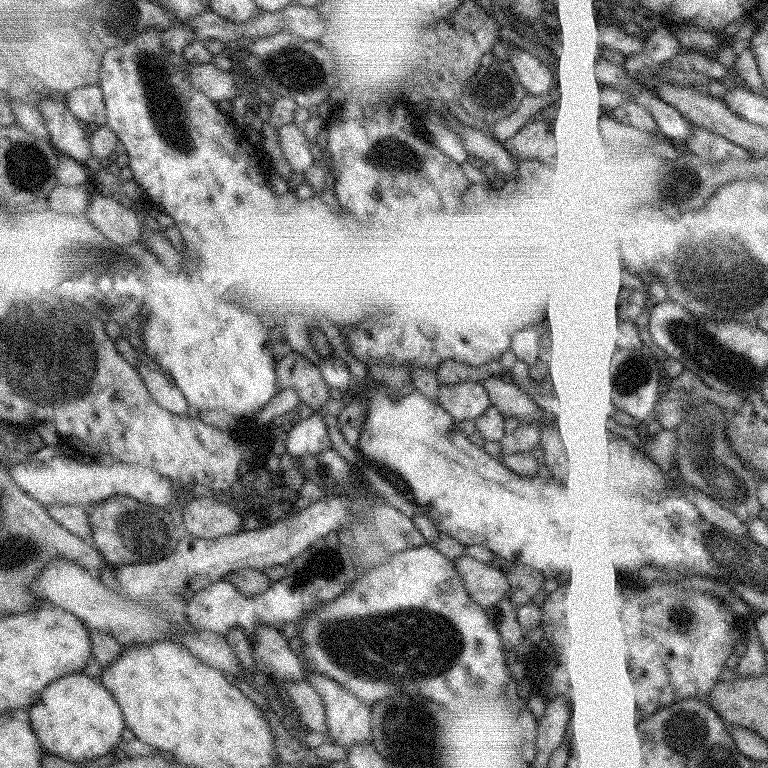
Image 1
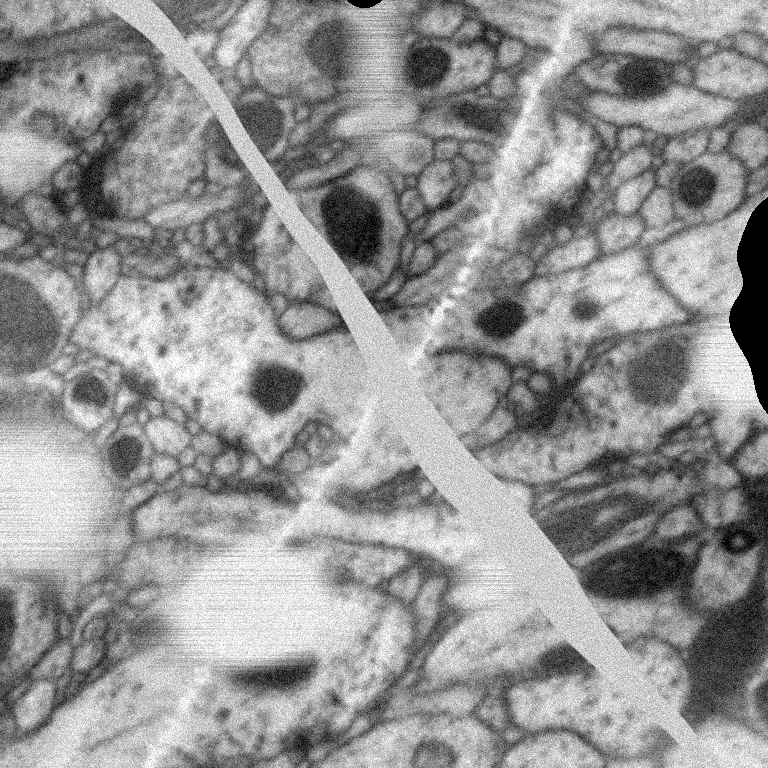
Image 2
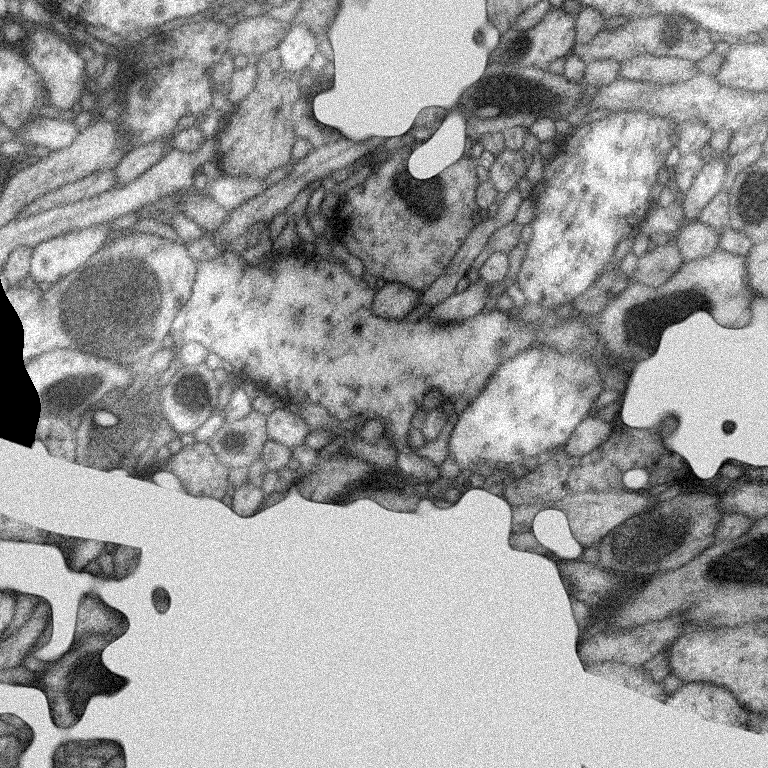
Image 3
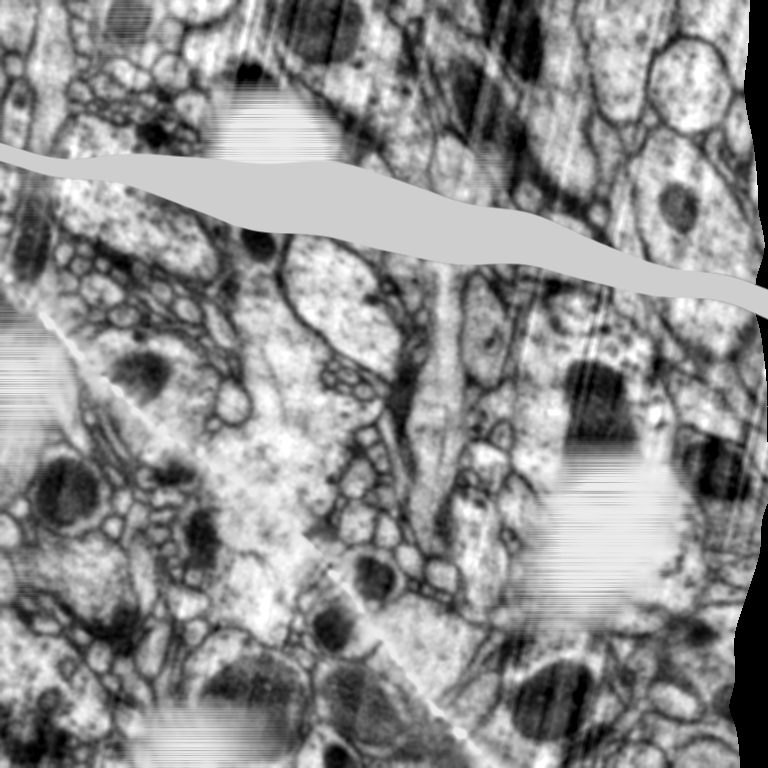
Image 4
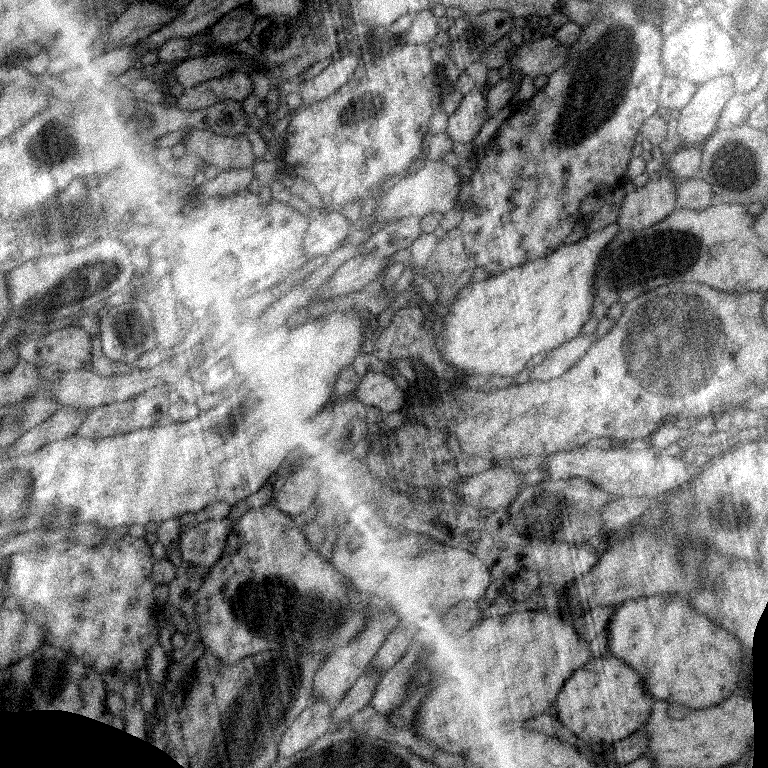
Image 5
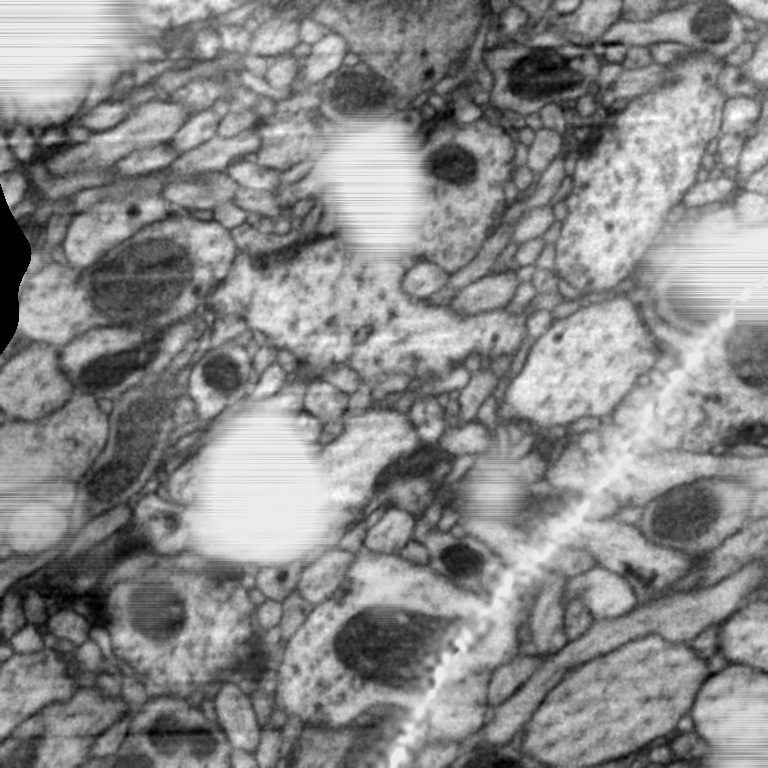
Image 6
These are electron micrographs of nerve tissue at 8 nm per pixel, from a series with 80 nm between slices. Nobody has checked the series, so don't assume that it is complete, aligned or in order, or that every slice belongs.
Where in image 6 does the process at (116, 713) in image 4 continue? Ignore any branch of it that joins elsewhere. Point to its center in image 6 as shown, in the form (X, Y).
(201, 127)

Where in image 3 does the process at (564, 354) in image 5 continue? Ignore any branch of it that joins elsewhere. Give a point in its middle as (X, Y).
(591, 432)

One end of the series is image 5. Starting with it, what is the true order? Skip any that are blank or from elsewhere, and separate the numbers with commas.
5, 1, 6, 3, 4, 2

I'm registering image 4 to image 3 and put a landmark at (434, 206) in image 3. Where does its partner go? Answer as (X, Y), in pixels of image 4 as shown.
(140, 376)

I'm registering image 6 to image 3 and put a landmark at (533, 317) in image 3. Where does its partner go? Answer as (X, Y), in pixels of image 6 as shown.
(574, 291)

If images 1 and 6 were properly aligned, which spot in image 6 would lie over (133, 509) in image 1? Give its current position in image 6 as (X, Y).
(689, 496)

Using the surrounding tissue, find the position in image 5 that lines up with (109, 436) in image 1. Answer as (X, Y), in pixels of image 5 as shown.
(606, 420)

